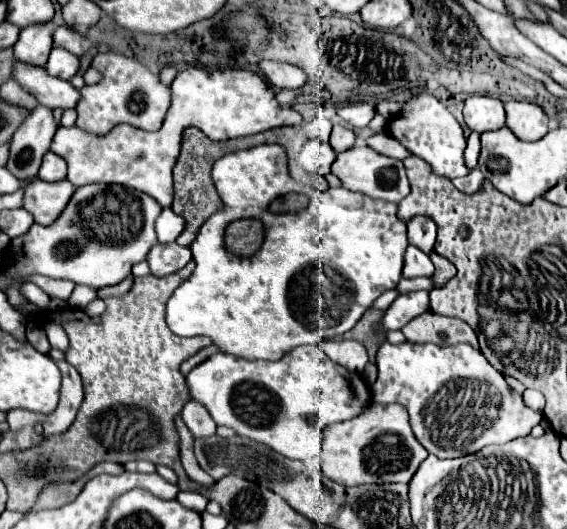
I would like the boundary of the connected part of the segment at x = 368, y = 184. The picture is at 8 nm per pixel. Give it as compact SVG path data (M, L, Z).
M355 145L355 147L339 153L333 163L333 173L343 181L343 187L347 187L351 191L363 191L365 195L375 197L375 199L399 203L403 197L409 195L409 181L405 175L403 161L385 157L385 155L377 153L375 149L371 149L369 145Z

